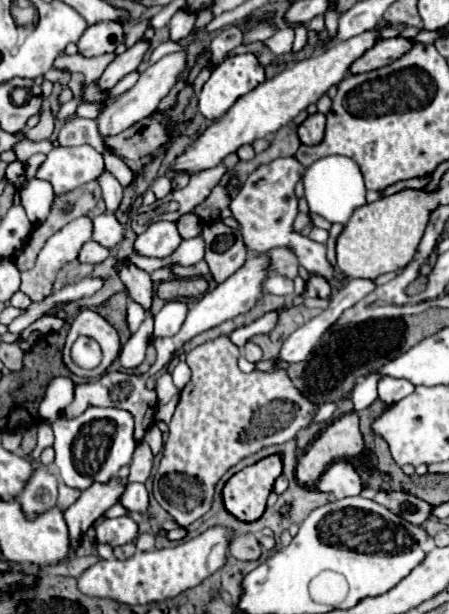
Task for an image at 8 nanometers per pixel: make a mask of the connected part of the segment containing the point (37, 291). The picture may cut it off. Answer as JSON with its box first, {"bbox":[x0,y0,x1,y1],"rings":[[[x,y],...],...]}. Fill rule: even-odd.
{"bbox":[20,216,94,300],"rings":[[[80,216],[80,218],[72,220],[72,222],[68,222],[64,228],[60,228],[56,234],[52,234],[52,236],[48,238],[48,242],[44,244],[44,248],[40,250],[34,268],[28,270],[28,272],[22,272],[22,286],[20,286],[20,290],[22,290],[30,300],[42,300],[42,298],[50,296],[50,294],[52,294],[52,284],[54,284],[54,280],[56,280],[58,270],[60,270],[62,266],[66,266],[66,264],[70,264],[70,262],[76,260],[80,248],[92,238],[92,230],[94,230],[94,228],[92,228],[92,220],[90,220],[88,216]]]}

